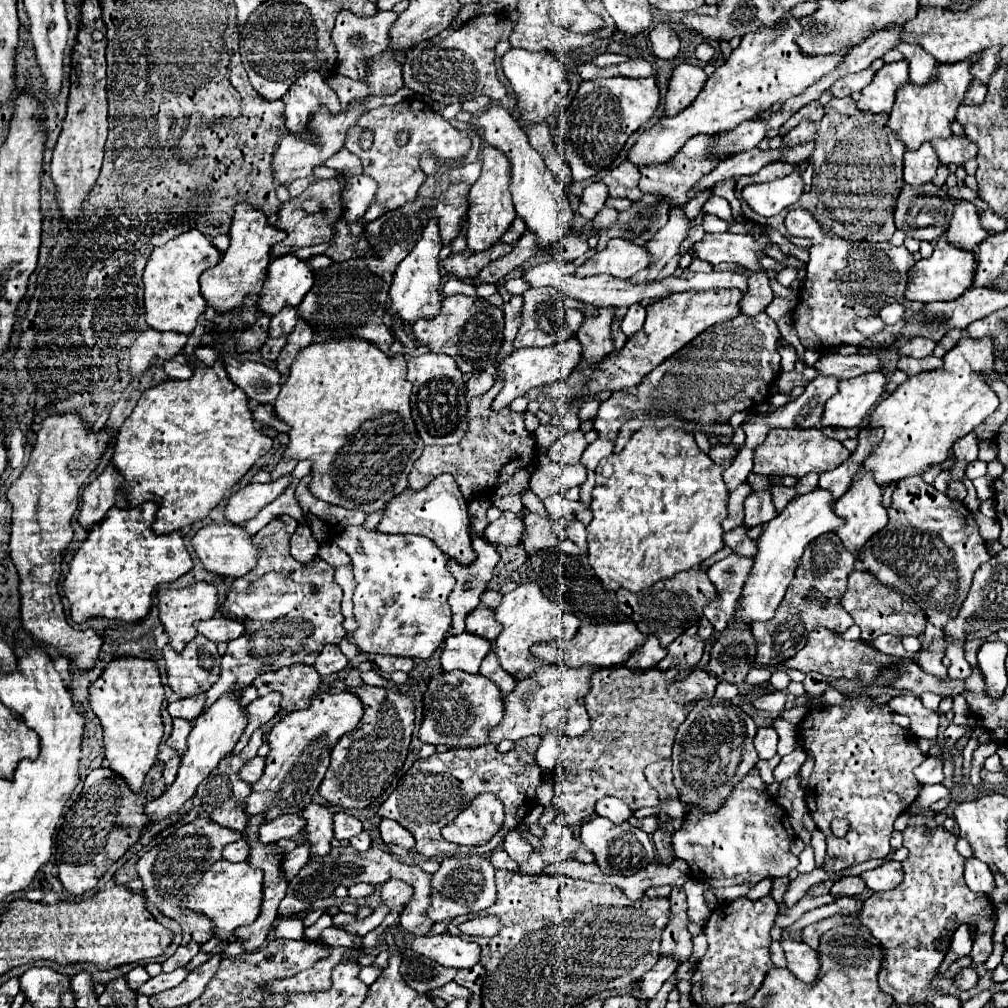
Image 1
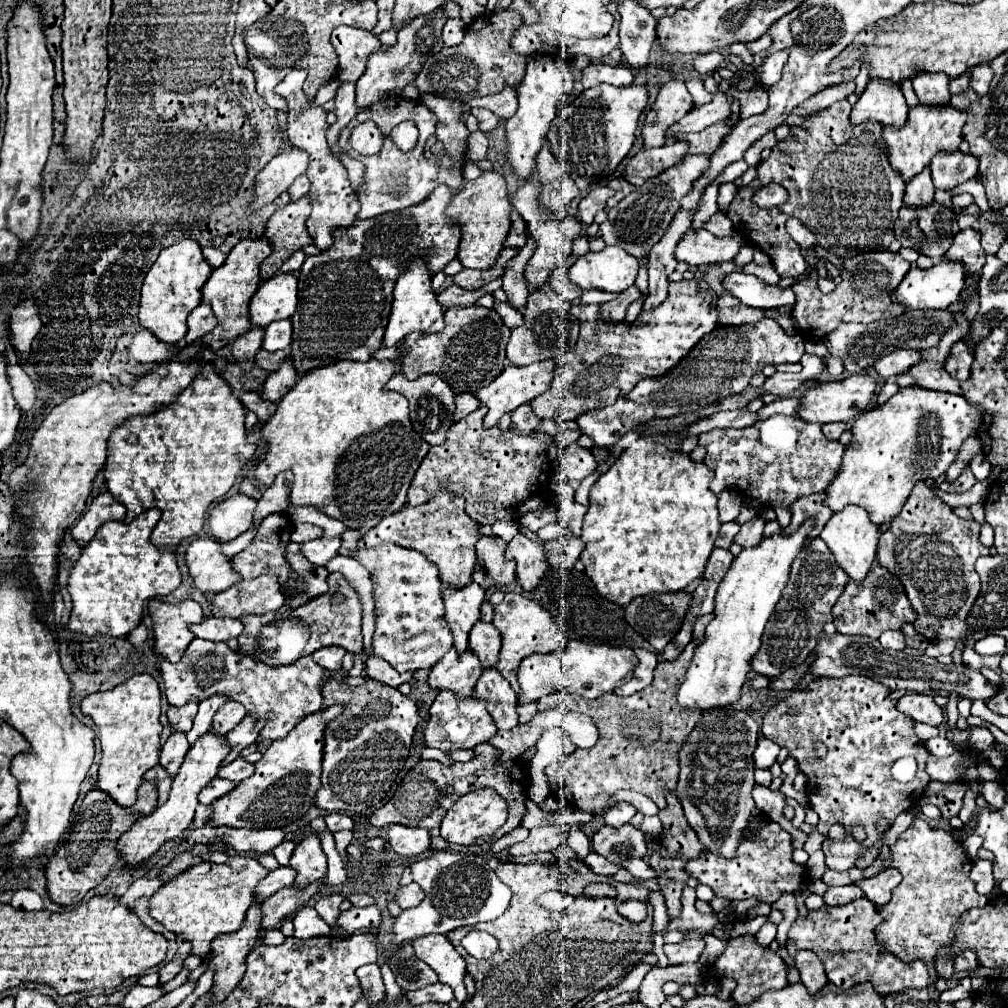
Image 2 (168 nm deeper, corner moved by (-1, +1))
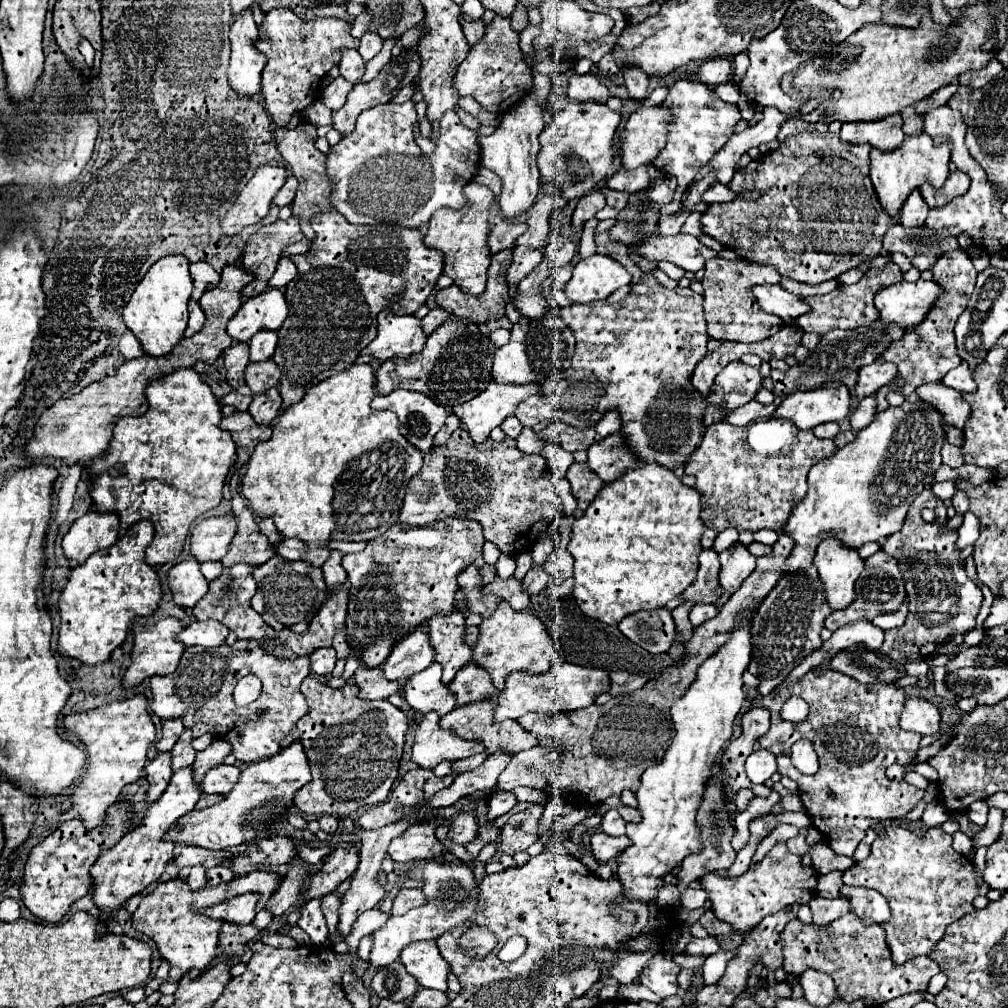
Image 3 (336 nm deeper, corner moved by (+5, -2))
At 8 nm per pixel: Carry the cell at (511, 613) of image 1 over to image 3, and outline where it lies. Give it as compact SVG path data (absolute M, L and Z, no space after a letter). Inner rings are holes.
M499 602L497 610L491 616L483 618L479 626L479 640L473 648L473 662L481 664L491 674L497 690L505 688L505 676L509 672L525 670L531 674L541 674L553 664L555 656L555 642L541 620L527 612L517 612L505 602Z

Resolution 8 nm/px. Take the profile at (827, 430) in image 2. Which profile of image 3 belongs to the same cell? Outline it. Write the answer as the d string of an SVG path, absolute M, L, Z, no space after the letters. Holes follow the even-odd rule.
M827 422L827 424L821 424L821 426L813 428L813 434L817 438L833 438L837 432L839 432L839 424L837 422Z

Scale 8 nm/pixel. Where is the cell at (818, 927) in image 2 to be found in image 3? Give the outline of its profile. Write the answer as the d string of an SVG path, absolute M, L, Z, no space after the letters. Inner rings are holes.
M853 912L833 920L833 924L825 928L817 928L815 924L803 924L799 918L793 918L781 932L781 944L785 956L783 968L787 974L799 976L807 968L815 968L823 974L829 974L835 980L839 998L865 998L867 1006L881 1006L909 992L927 990L931 976L939 972L939 966L929 956L911 958L901 966L893 964L889 948L885 944L883 926L865 924L863 920L857 920Z

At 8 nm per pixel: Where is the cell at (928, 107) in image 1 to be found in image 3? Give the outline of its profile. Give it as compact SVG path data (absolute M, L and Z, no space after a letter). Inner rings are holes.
M921 132L919 136L905 136L905 140L901 142L901 148L895 148L893 152L881 152L877 148L871 150L871 182L877 190L877 196L883 204L883 208L887 212L899 214L903 202L907 200L907 196L919 188L923 182L933 182L935 186L943 186L943 182L949 176L949 156L951 156L951 148L949 144L933 144L933 138L925 132Z

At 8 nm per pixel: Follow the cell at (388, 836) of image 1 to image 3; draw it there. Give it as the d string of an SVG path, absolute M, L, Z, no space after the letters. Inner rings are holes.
M425 820L409 826L401 836L389 844L389 856L395 862L409 860L431 860L443 852L443 846L435 838L435 828L443 820Z

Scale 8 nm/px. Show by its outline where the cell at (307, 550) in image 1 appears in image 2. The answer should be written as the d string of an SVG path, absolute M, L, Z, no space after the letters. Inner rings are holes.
M289 543L287 545L287 563L291 565L293 573L297 575L295 587L291 587L291 593L287 593L289 599L289 607L301 607L307 601L311 601L313 597L319 597L323 593L329 591L327 587L327 575L329 571L325 567L319 565L311 565L301 553L299 553L299 543Z

